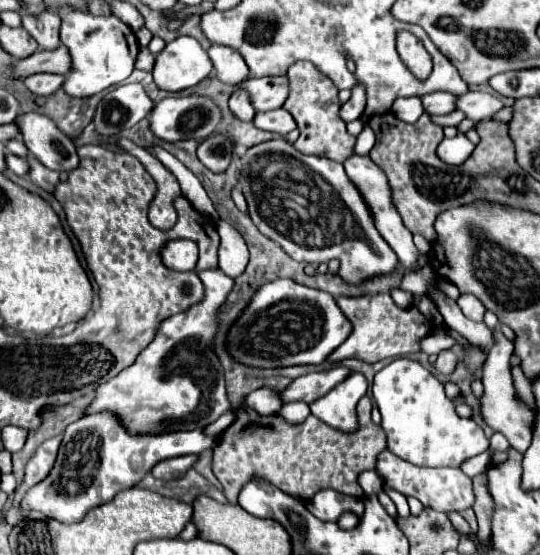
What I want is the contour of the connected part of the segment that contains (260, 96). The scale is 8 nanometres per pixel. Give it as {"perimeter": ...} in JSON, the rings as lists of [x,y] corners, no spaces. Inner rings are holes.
{"perimeter":[[[287,76],[269,78],[249,78],[235,86],[235,90],[245,90],[251,98],[255,112],[269,112],[283,106],[287,98]]]}

